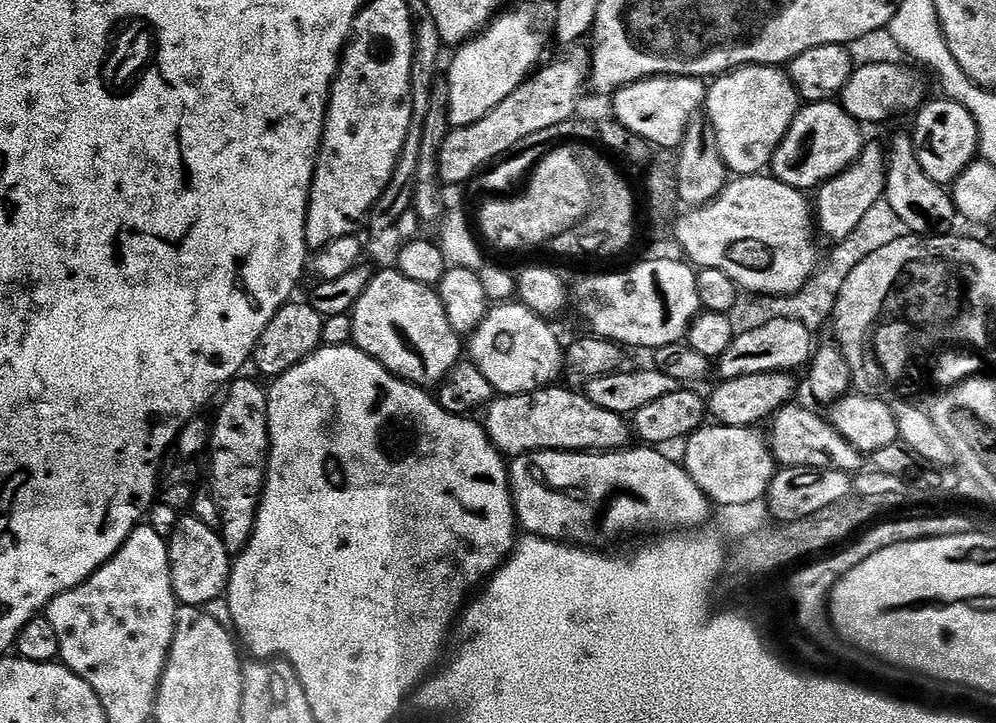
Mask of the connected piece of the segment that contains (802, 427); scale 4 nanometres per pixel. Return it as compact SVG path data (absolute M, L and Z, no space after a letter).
M789 402L775 413L771 424L770 442L777 465L786 468L798 468L801 465L827 466L849 474L865 471L865 453L848 442L832 423L825 417L823 420L816 412L811 412L808 408L799 408L796 402Z

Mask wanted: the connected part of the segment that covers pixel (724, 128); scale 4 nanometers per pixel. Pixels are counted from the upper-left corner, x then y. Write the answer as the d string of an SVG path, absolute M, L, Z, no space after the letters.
M750 64L715 77L706 88L706 113L712 123L711 135L716 137L716 148L724 159L729 173L741 176L755 176L771 165L780 143L787 136L790 126L796 123L796 113L802 107L801 93L792 82L791 75L783 67L766 64Z

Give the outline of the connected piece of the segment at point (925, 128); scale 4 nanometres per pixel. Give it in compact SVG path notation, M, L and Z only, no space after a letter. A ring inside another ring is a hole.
M951 98L931 100L929 99L914 116L916 157L922 170L926 170L926 174L935 184L951 186L972 165L972 161L977 159L980 151L980 131L966 106L954 102Z

